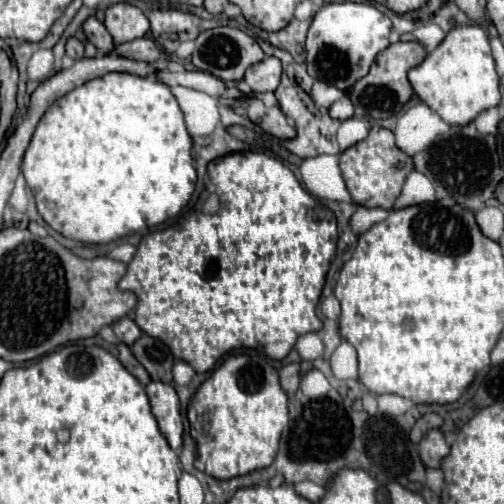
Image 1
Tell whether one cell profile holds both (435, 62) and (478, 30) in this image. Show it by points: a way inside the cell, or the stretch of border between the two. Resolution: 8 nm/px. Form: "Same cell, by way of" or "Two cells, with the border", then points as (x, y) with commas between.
Same cell, by way of (440, 52), (457, 40)

